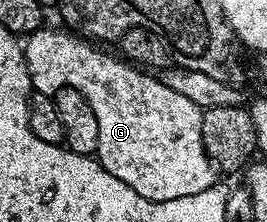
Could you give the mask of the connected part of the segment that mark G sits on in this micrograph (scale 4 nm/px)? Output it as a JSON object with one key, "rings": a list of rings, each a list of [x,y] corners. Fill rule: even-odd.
{"rings":[[[48,28],[27,34],[23,42],[33,90],[54,95],[69,85],[86,95],[98,118],[95,156],[110,175],[122,179],[126,187],[134,187],[138,195],[151,201],[198,195],[198,191],[217,184],[217,170],[206,155],[206,147],[202,147],[203,110],[196,103],[166,87],[159,76],[151,77],[151,72],[141,71],[119,56],[92,50],[87,40],[71,32]],[[188,117],[192,125],[188,125]]]}

